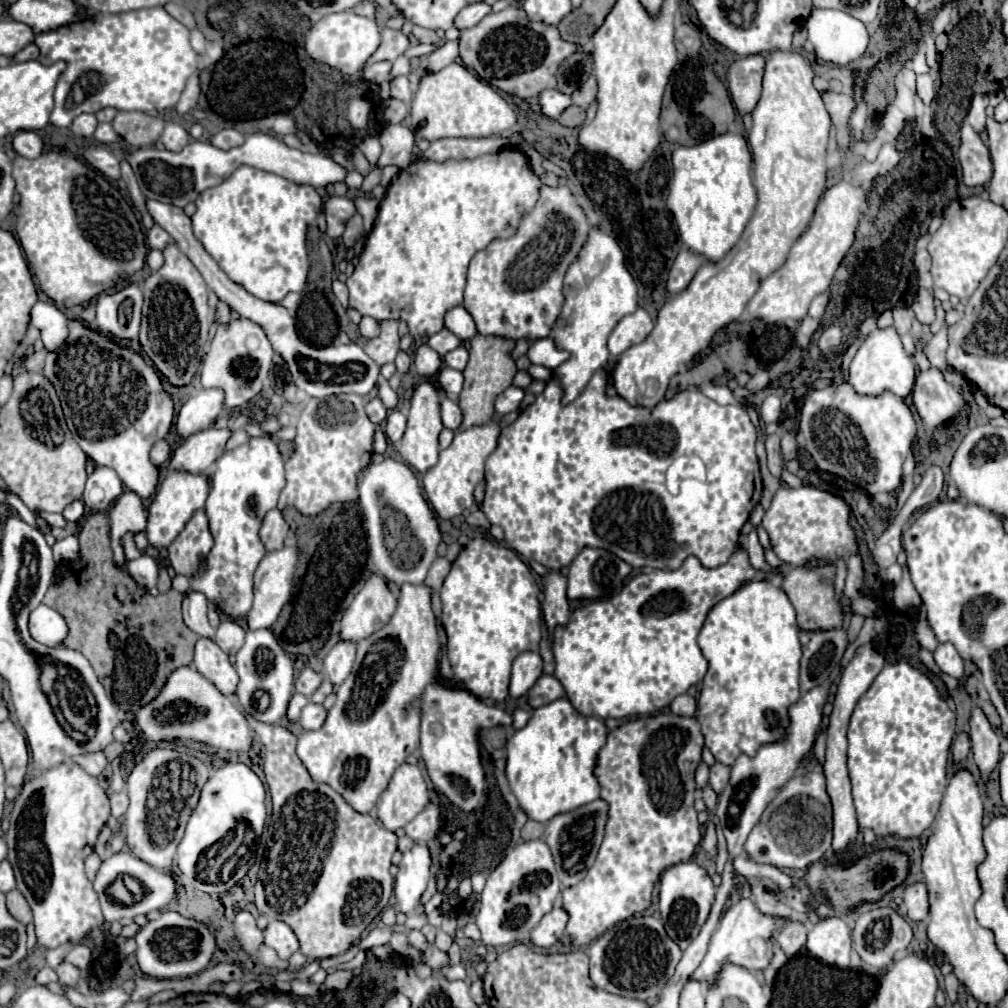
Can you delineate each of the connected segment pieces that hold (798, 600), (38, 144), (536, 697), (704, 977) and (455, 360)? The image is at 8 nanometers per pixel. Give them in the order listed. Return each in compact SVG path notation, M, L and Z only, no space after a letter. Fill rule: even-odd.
M798 566L792 568L784 582L782 582L782 590L788 594L790 602L796 608L796 616L798 616L798 628L800 630L820 630L820 628L838 628L842 626L842 606L834 600L834 566L818 566L818 568L810 568L810 566Z
M18 132L14 136L14 150L24 158L36 158L44 152L44 144L34 132Z
M544 674L544 676L540 676L536 680L536 684L532 686L532 690L528 692L528 702L530 702L532 708L540 708L544 704L550 704L552 700L562 698L562 696L566 696L562 684L554 676Z
M740 898L736 904L728 906L718 922L718 928L714 930L710 944L708 944L708 952L704 956L704 960L700 962L700 966L690 974L690 980L696 982L704 982L708 986L712 986L720 974L720 970L724 968L724 964L736 964L742 966L750 972L764 972L774 956L774 934L778 932L778 924L782 922L782 918L778 916L764 916L752 898Z
M460 346L460 348L452 350L452 352L448 352L448 356L444 356L442 360L444 360L446 366L450 366L454 370L464 370L466 364L468 364L468 350L464 346Z

